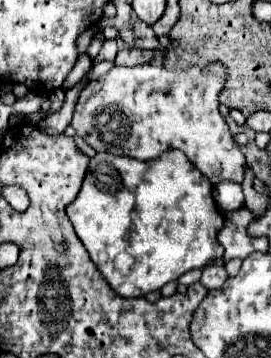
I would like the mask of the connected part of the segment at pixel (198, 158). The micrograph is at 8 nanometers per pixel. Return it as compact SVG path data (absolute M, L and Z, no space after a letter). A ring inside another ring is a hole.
M220 62L208 66L188 66L182 70L166 70L164 66L140 64L132 68L114 66L104 78L90 80L82 90L72 118L72 128L82 136L96 152L110 152L118 156L130 156L136 160L154 160L168 150L182 150L188 160L216 186L220 180L232 180L242 184L246 174L246 158L234 142L230 128L220 114L220 92L226 88L228 68Z

